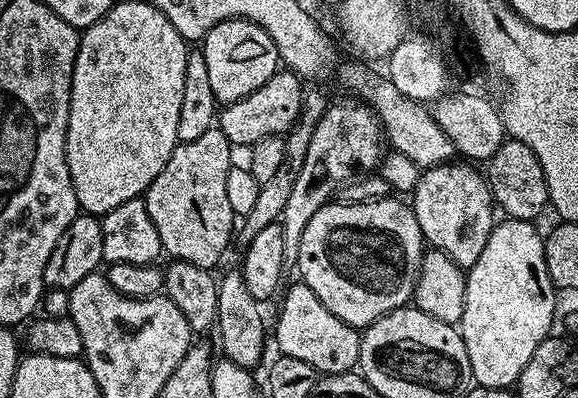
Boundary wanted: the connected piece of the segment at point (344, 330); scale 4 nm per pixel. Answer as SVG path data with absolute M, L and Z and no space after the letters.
M302 281L289 282L283 290L284 300L280 303L280 313L276 317L276 351L286 357L298 357L298 361L306 361L321 376L326 375L347 375L360 362L360 337L361 332L357 328L351 327L346 321L334 317L322 301L318 301L318 293L310 289Z

